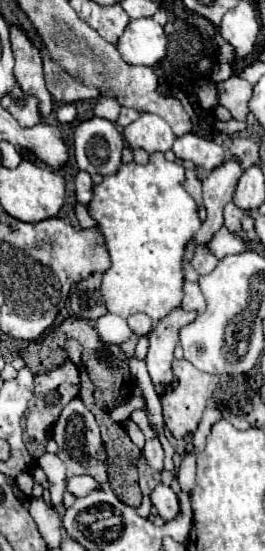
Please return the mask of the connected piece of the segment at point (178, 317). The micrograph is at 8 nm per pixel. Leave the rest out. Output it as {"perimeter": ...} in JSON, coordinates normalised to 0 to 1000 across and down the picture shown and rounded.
{"perimeter":[[[664,557],[619,579],[604,579],[574,604],[566,604],[566,633],[551,644],[558,677],[581,699],[634,699],[649,695],[649,655],[657,655],[657,630],[672,626],[672,604],[694,590],[740,579],[732,564],[694,564]]]}

